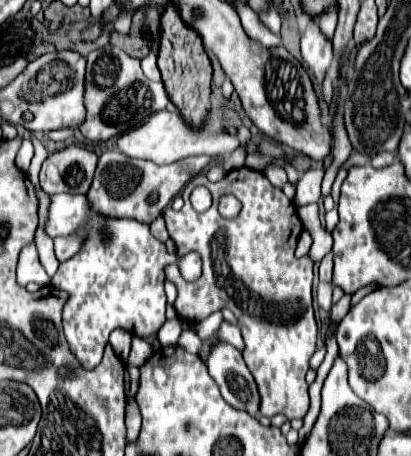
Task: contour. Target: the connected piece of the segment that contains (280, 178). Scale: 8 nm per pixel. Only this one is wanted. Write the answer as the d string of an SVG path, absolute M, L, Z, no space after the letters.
M269 165L265 173L267 173L267 179L269 179L275 187L283 187L283 185L287 183L287 173L285 173L281 167L273 167L273 165Z

